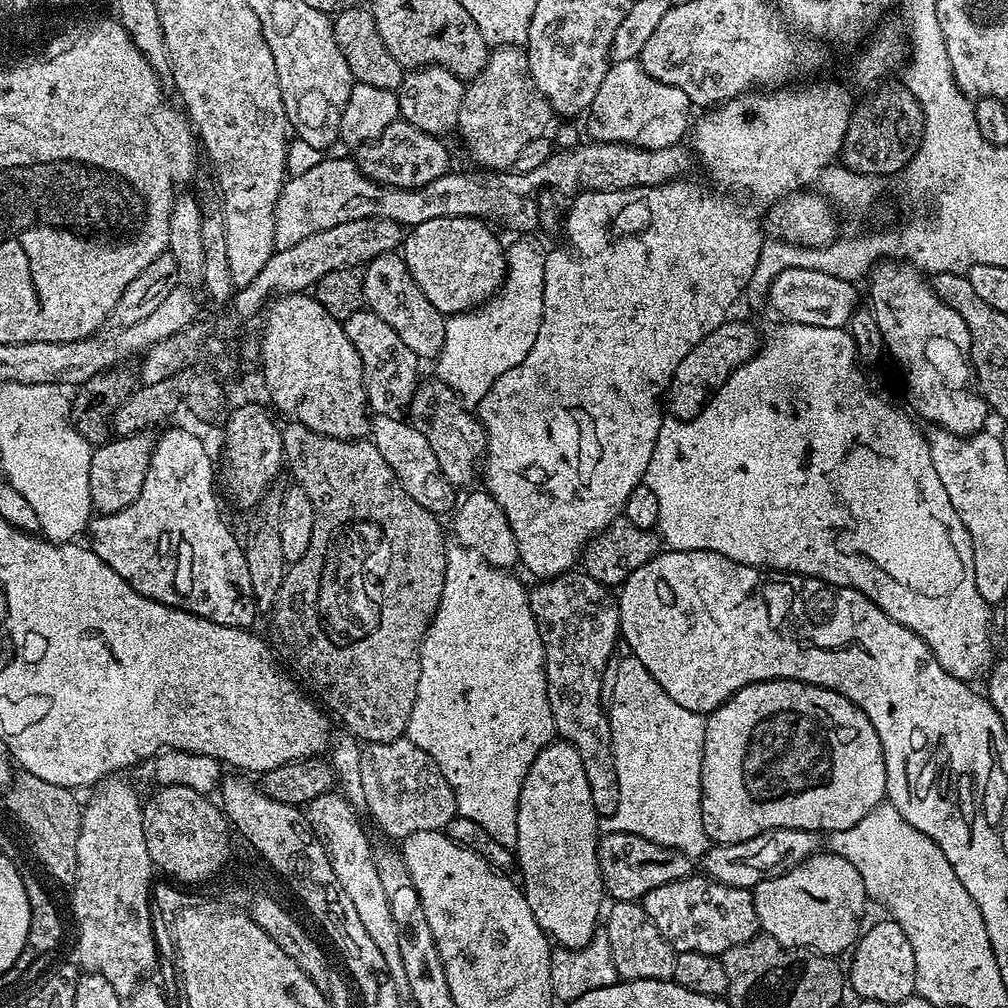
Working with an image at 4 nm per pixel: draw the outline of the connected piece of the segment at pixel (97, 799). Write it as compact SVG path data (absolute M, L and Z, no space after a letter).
M109 778L93 791L88 804L83 805L78 830L78 866L72 879L72 912L76 915L76 956L85 973L97 972L121 998L131 997L140 987L144 976L152 968L158 952L157 940L152 932L150 889L153 887L154 869L146 850L144 809L139 796L124 778Z

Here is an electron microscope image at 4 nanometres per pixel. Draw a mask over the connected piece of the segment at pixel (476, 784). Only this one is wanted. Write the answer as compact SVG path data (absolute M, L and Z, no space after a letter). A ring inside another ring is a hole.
M455 547L448 548L442 598L438 602L436 617L430 622L424 640L420 644L418 694L414 698L414 710L410 710L406 738L410 742L414 742L414 746L418 746L420 750L426 750L426 754L430 754L430 758L434 758L434 762L442 770L446 782L450 782L450 786L454 790L457 813L472 819L473 822L478 822L478 826L482 826L482 830L488 831L497 842L502 842L502 846L515 849L516 835L518 834L518 798L522 790L522 782L526 778L534 758L538 758L540 751L547 744L553 743L556 736L556 723L554 714L550 710L548 679L544 669L544 643L540 637L534 614L530 610L529 589L524 588L523 582L518 577L512 576L516 574L503 568L490 566L473 548Z

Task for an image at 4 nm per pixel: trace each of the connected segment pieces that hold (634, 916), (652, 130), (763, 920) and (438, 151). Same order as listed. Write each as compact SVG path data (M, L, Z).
M617 900L611 906L613 907L612 913L610 913L609 916L607 913L606 916L606 924L608 920L606 935L610 942L610 954L614 954L617 977L619 977L620 980L672 979L677 951L670 946L670 942L666 942L666 938L662 938L662 934L658 934L658 926L654 926L654 922L650 922L643 903L634 900Z
M639 59L626 62L609 63L606 78L602 78L602 86L598 86L598 94L594 94L594 102L588 107L588 132L592 140L614 142L615 144L630 144L634 148L649 148L662 150L666 146L681 143L690 132L690 116L688 120L690 101L678 86L666 86L666 82L658 82L642 70Z
M827 850L817 851L809 860L802 861L782 876L763 880L756 885L752 897L763 935L774 937L784 948L811 950L833 958L839 957L839 952L847 953L855 945L862 932L860 919L864 916L864 904L869 903L862 886L862 874L858 874L858 870L854 870L846 858L835 856Z
M398 119L378 139L359 145L355 149L354 159L362 174L379 184L392 185L394 188L421 188L426 182L444 176L450 171L448 148L445 141L438 136L431 136L418 126Z

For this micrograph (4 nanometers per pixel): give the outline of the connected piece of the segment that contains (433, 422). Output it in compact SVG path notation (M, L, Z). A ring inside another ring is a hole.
M421 379L417 383L412 400L408 403L406 419L416 427L418 434L426 437L426 442L430 442L430 450L434 450L434 458L438 458L438 466L442 466L442 474L446 474L449 482L454 486L468 484L475 476L477 479L484 449L488 447L488 436L479 419L464 409L460 401L461 393L451 388L445 380L431 379Z

